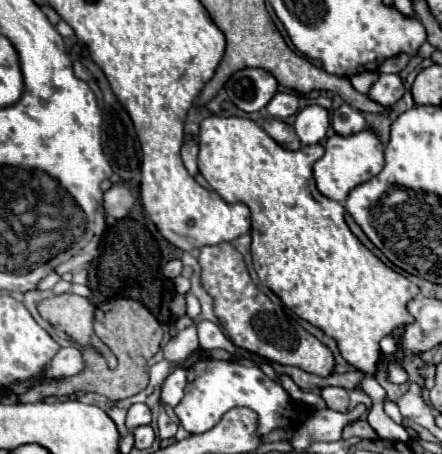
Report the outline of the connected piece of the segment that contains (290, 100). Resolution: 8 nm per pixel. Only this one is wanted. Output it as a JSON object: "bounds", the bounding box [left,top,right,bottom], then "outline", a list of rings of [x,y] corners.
{"bounds":[266,92,298,120],"outline":[[[278,92],[278,94],[268,102],[266,110],[268,110],[268,114],[272,114],[274,118],[284,120],[284,118],[288,118],[288,116],[292,116],[292,114],[298,112],[298,98],[296,98],[294,94],[290,94],[290,92]]]}

